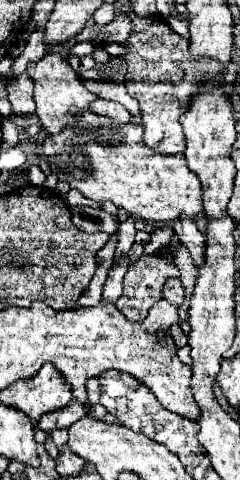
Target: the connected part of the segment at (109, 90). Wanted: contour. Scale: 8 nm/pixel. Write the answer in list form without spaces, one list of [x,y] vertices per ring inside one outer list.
[[[83,81],[83,85],[87,87],[87,91],[91,91],[93,95],[101,97],[101,99],[111,99],[111,101],[117,101],[121,105],[125,105],[125,109],[135,117],[139,119],[141,117],[141,109],[139,109],[139,103],[127,93],[125,85],[119,85],[119,83],[107,83],[107,81]]]

